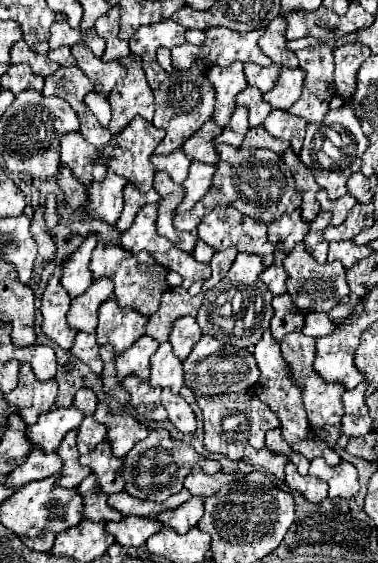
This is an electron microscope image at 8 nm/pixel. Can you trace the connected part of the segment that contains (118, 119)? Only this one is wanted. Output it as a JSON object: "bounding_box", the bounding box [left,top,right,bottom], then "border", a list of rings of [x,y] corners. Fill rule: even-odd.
{"bounding_box":[108,54,154,136],"border":[[[130,54],[120,60],[126,66],[126,76],[118,80],[114,90],[110,92],[110,106],[112,106],[112,120],[108,130],[116,136],[130,124],[136,116],[146,118],[152,122],[154,116],[154,96],[152,88],[146,82],[146,74],[142,70],[142,60],[136,54]]]}

